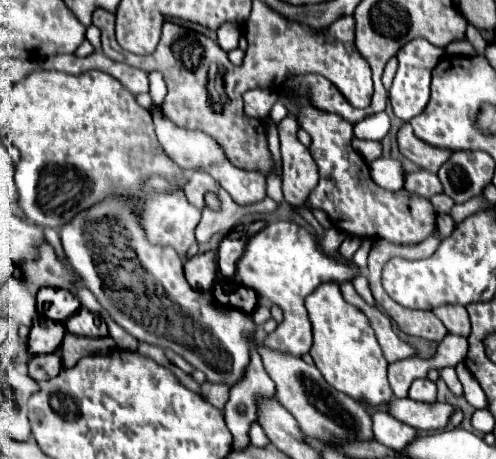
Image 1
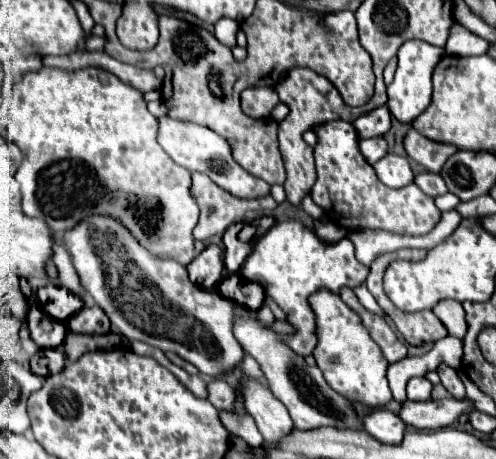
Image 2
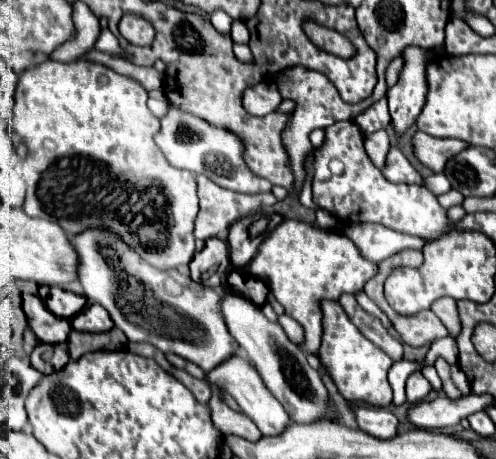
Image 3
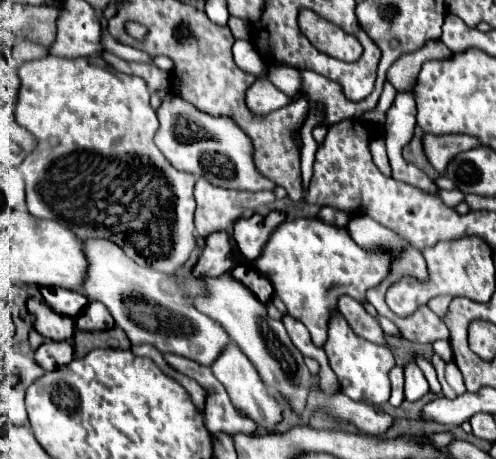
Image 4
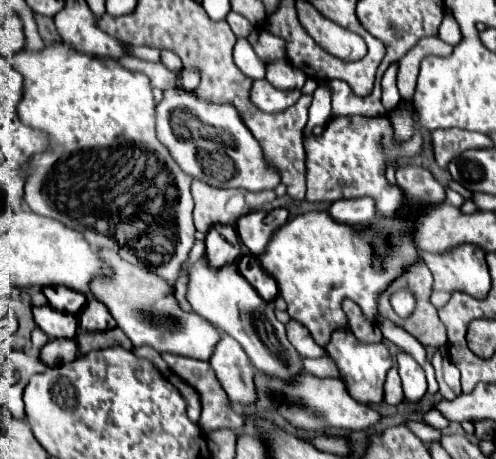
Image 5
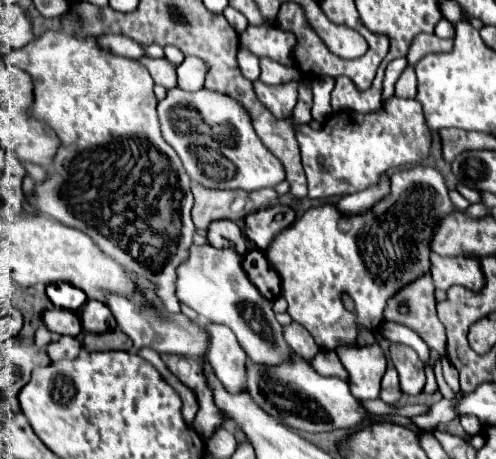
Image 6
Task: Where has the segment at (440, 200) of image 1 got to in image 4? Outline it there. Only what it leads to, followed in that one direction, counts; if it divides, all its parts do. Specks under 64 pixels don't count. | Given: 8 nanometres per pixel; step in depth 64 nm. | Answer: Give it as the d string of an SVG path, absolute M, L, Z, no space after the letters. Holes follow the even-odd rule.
M442 190L438 196L440 196L442 202L448 204L450 208L456 206L456 204L460 204L460 202L464 202L464 194L462 194L460 190Z

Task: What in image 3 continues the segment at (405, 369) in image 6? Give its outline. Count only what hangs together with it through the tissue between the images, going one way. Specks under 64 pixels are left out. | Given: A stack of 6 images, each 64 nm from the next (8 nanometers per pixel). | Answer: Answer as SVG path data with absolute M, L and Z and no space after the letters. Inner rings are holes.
M414 372L406 382L406 396L408 396L410 404L424 400L430 390L432 390L432 386L428 384L428 380L420 372Z

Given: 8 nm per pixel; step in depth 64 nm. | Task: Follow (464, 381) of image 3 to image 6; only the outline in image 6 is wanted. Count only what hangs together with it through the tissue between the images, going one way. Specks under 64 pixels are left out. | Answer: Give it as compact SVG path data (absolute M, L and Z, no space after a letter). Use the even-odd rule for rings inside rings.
M443 356L440 361L445 381L455 393L458 393L460 391L458 371L452 366L447 356Z

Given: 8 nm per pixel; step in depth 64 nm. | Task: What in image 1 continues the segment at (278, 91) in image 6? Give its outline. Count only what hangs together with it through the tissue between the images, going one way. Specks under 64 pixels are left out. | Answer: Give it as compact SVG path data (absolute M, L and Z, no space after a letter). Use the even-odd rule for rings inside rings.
M260 88L244 94L244 110L252 118L264 118L276 100L280 100L286 106L288 114L292 112L298 116L300 128L306 130L312 138L310 154L314 162L318 164L320 182L312 190L310 198L306 200L304 204L306 208L324 210L330 222L334 224L334 228L344 234L350 234L356 238L368 238L368 240L384 238L400 246L420 244L434 230L436 212L430 200L410 194L406 190L388 192L372 182L368 164L350 144L352 124L340 118L338 114L328 114L328 112L308 106L306 104L308 100L304 96L292 94L292 90L290 90L290 96L284 96L284 92L276 96L272 90L260 90Z

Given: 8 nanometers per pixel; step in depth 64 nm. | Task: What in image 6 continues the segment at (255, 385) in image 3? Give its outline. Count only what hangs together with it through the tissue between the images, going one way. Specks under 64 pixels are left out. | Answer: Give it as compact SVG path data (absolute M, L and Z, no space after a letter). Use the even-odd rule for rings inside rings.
M208 324L206 330L210 334L206 358L216 378L224 384L224 388L230 394L248 392L246 384L248 356L244 356L244 350L240 348L240 344L236 344L236 336L232 336L232 332L220 324Z

